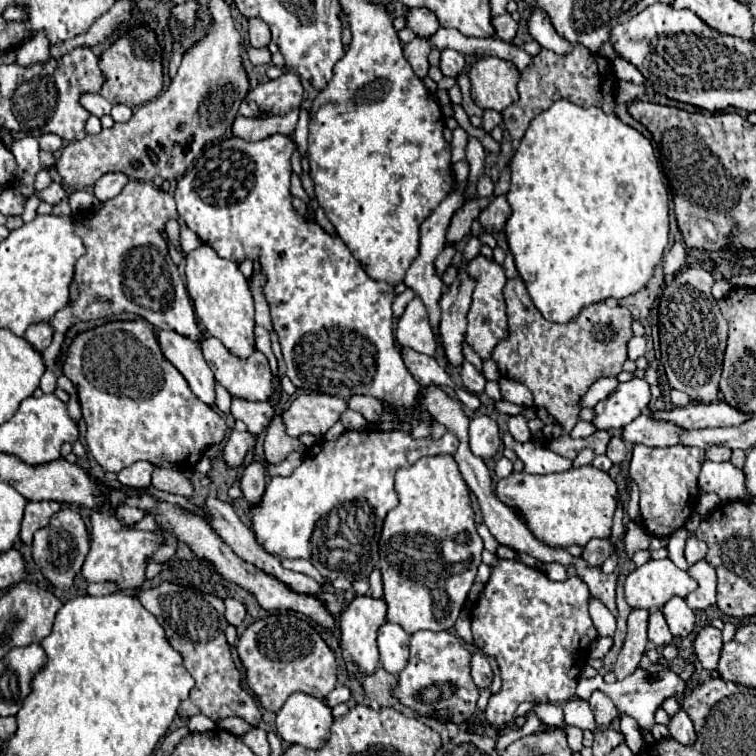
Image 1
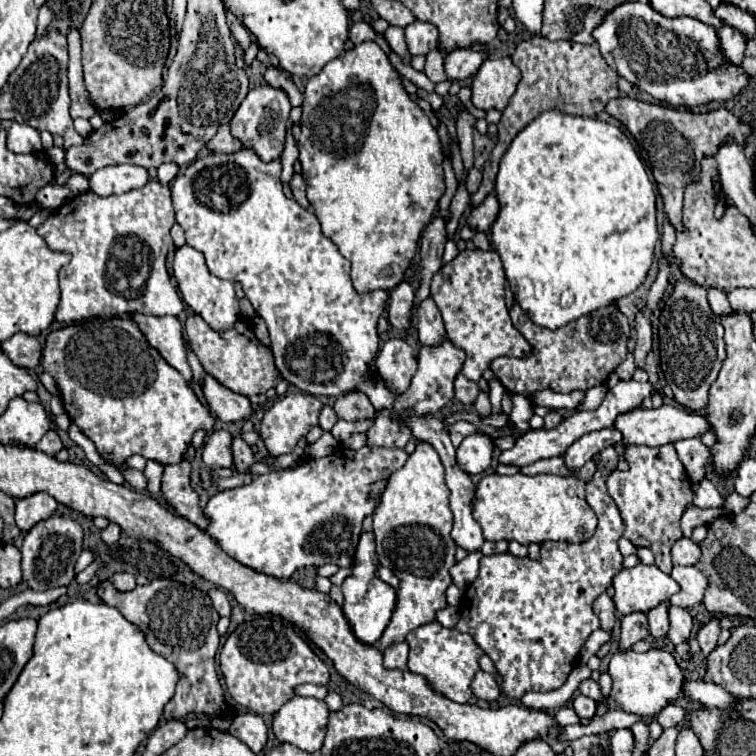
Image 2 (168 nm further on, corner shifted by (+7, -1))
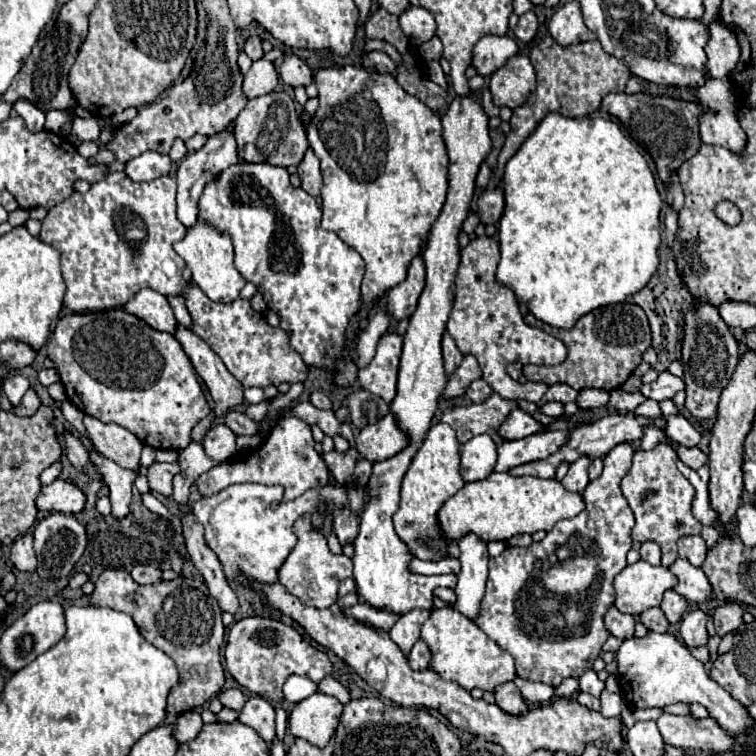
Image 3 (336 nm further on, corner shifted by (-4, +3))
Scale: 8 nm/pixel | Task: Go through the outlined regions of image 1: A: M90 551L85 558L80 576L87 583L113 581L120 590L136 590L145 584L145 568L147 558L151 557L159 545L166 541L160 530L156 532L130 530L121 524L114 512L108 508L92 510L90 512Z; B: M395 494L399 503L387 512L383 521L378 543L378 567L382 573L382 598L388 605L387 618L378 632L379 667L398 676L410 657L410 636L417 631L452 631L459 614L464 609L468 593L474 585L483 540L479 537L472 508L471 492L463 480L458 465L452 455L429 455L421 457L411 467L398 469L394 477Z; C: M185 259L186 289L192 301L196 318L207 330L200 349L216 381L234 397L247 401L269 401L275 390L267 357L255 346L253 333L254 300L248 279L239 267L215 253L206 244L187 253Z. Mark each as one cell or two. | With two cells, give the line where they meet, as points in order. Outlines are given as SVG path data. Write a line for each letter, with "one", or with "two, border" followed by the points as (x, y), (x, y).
A: one
B: two, border (386, 622), (398, 624), (409, 636)
C: two, border (206, 336), (216, 336), (232, 352), (243, 358), (248, 356), (255, 348)

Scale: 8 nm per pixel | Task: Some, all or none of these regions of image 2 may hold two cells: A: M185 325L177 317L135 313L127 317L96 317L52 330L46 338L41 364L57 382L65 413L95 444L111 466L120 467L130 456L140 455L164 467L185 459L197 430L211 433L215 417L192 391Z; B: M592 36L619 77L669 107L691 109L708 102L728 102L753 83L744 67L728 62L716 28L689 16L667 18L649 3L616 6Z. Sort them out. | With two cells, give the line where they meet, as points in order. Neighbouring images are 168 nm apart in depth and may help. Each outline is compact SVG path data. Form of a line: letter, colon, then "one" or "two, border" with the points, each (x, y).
A: two, border (131, 316), (131, 319), (147, 341), (188, 383)
B: one

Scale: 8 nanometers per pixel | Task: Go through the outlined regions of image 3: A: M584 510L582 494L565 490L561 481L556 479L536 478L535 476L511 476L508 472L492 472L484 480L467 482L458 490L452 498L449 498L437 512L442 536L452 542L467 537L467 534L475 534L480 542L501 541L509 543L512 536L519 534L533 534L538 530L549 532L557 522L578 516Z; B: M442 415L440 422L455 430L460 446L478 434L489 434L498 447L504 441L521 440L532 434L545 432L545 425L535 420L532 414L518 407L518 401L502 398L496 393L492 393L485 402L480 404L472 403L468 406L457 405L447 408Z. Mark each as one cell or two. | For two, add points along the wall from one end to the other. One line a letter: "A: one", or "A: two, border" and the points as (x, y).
A: one
B: two, border (517, 408), (505, 418), (497, 429), (498, 434), (504, 440)

